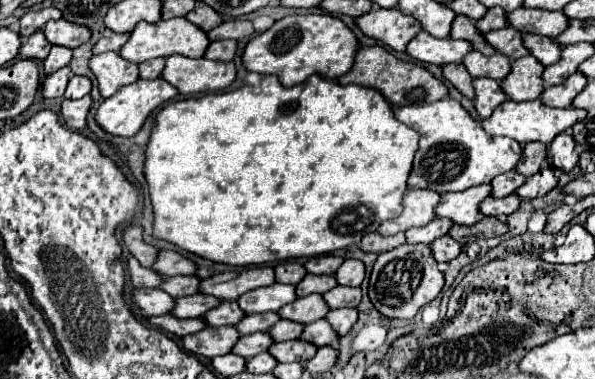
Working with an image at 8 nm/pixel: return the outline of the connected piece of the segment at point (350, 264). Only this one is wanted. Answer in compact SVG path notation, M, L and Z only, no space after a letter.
M346 259L340 269L336 271L336 281L338 285L350 285L358 287L364 279L364 263L358 259Z

